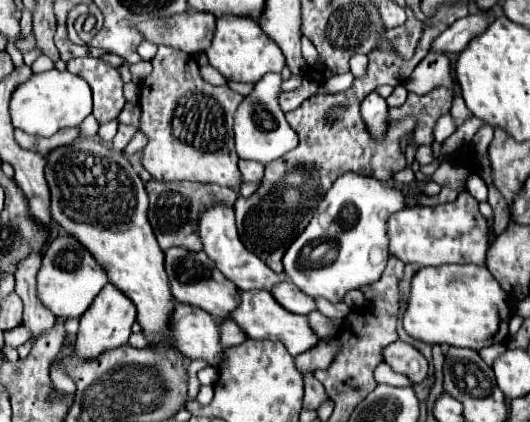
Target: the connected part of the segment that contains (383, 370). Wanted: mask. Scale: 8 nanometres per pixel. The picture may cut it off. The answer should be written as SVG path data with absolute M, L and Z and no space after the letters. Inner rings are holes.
M382 362L382 364L376 366L374 378L376 378L378 384L388 384L388 386L412 386L412 382L410 382L406 376L392 372L392 368L390 368L386 362Z

